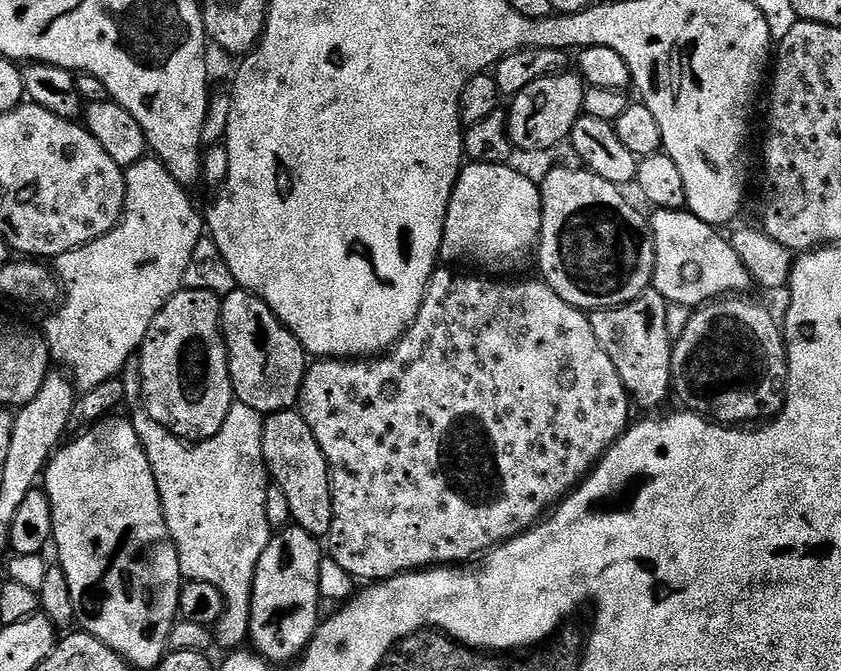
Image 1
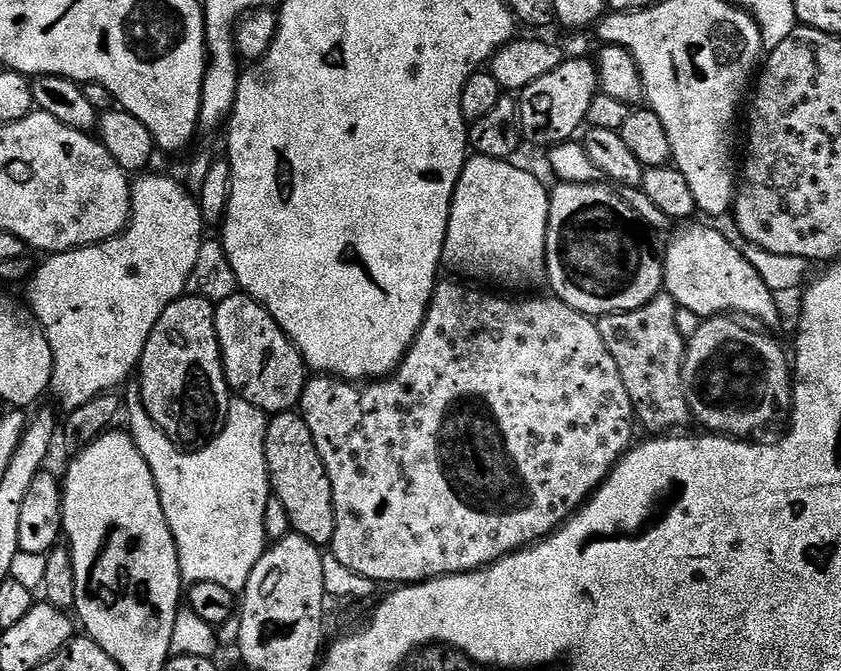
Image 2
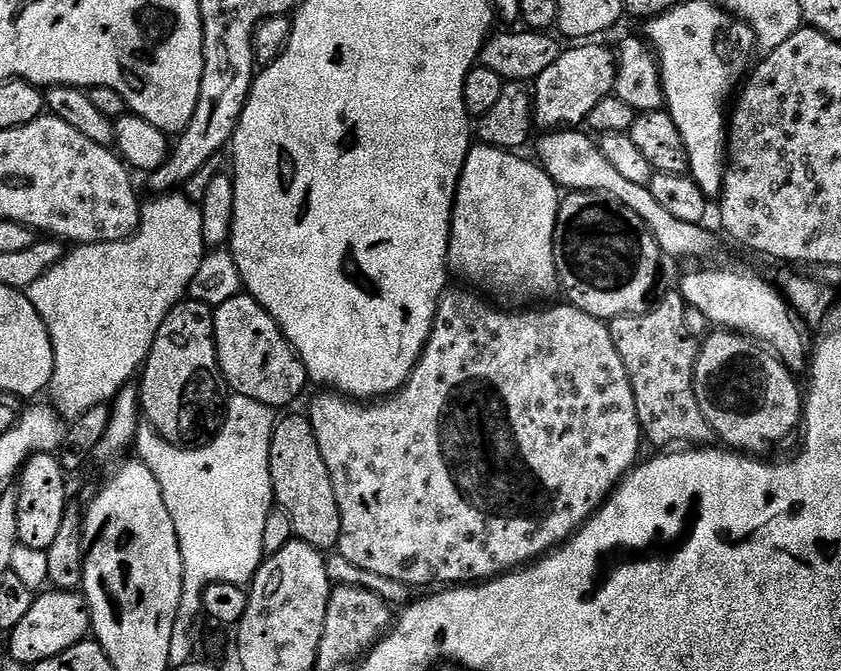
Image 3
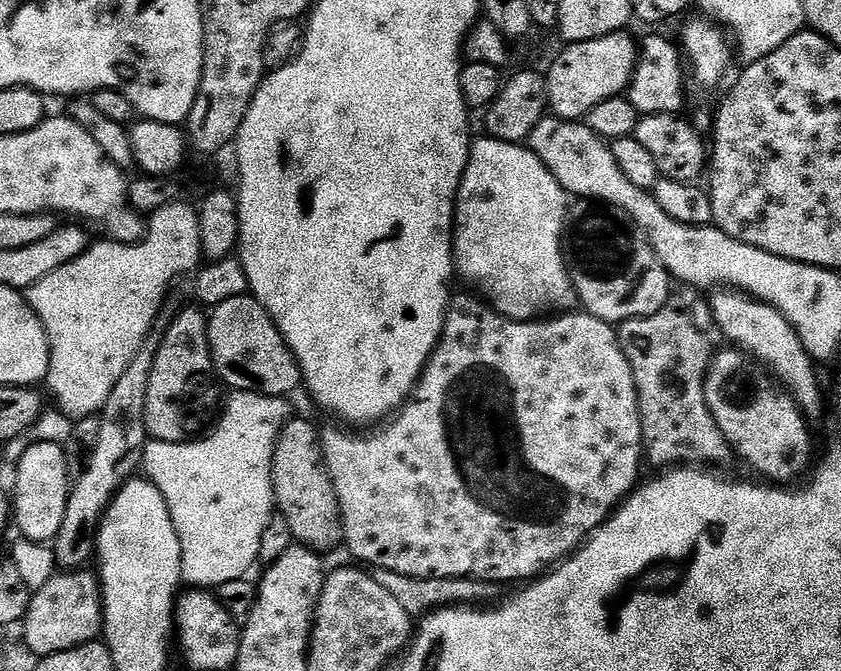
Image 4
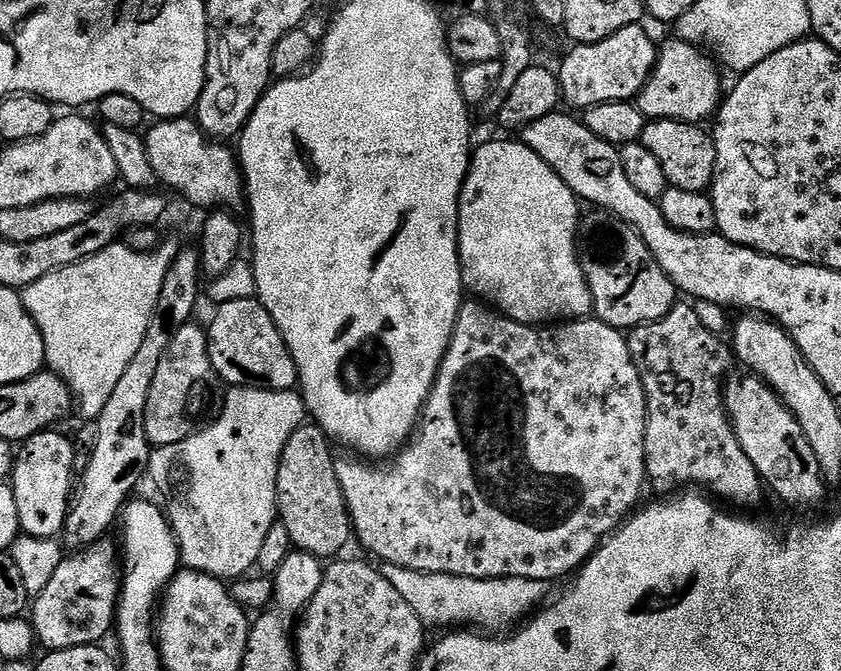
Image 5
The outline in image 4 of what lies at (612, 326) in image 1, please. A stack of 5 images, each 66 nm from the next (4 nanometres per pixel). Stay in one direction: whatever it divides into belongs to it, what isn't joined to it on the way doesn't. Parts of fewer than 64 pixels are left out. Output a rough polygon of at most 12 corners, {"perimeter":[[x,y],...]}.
{"perimeter":[[685,309],[625,320],[643,455],[733,459],[706,406],[714,348]]}

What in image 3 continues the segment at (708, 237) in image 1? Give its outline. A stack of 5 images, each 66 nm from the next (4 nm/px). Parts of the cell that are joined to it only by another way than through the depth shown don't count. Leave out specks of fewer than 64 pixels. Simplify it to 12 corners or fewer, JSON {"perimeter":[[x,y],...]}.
{"perimeter":[[752,269],[681,278],[709,325],[763,344],[794,374],[810,348],[793,309]]}

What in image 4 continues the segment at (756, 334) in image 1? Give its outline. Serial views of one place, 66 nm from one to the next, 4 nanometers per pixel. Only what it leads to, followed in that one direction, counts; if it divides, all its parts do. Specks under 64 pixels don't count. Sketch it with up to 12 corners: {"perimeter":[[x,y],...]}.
{"perimeter":[[713,355],[706,406],[776,486],[813,463],[809,421],[764,365]]}

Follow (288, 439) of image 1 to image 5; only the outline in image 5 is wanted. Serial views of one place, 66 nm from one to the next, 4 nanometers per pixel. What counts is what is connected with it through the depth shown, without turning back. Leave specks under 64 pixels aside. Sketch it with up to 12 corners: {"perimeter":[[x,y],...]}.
{"perimeter":[[323,430],[290,434],[276,479],[293,549],[336,558],[353,539]]}

